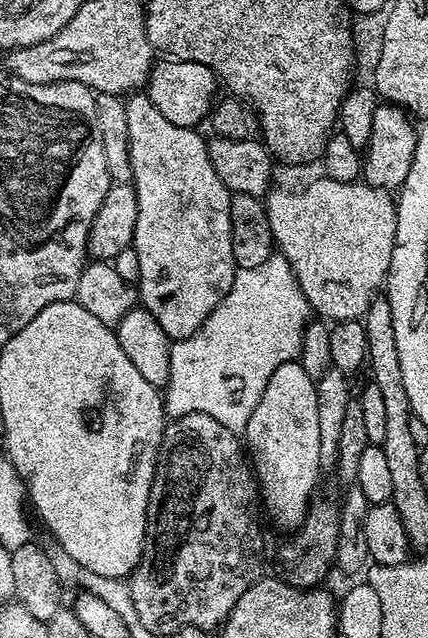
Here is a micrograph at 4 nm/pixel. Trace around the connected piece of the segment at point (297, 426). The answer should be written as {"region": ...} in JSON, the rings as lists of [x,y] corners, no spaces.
{"region":[[[299,361],[283,363],[274,369],[242,435],[267,518],[269,515],[280,527],[299,527],[313,502],[312,490],[322,478],[318,453],[316,380],[306,373],[306,369],[302,369]]]}

